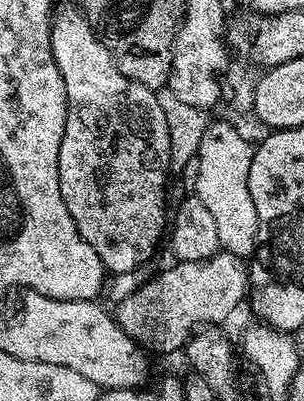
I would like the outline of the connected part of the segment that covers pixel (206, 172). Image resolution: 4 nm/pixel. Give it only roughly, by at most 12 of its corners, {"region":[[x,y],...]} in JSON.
{"region":[[213,121],[195,160],[195,194],[221,247],[257,245],[249,192],[254,144]]}

